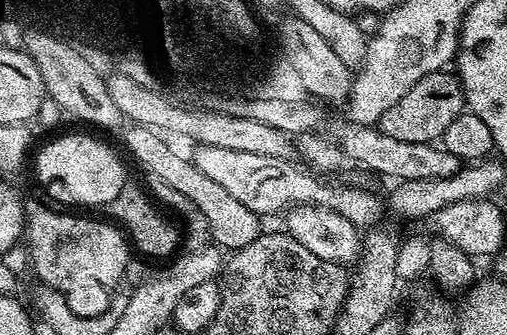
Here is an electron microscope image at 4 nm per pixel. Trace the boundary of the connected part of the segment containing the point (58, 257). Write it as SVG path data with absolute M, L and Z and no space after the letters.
M29 201L25 205L25 233L24 240L31 262L33 273L43 281L45 287L58 291L70 305L75 315L83 318L99 319L110 304L110 290L125 277L126 262L130 257L130 244L125 233L115 224L110 224L88 218L76 216L74 212L56 212L36 202Z

